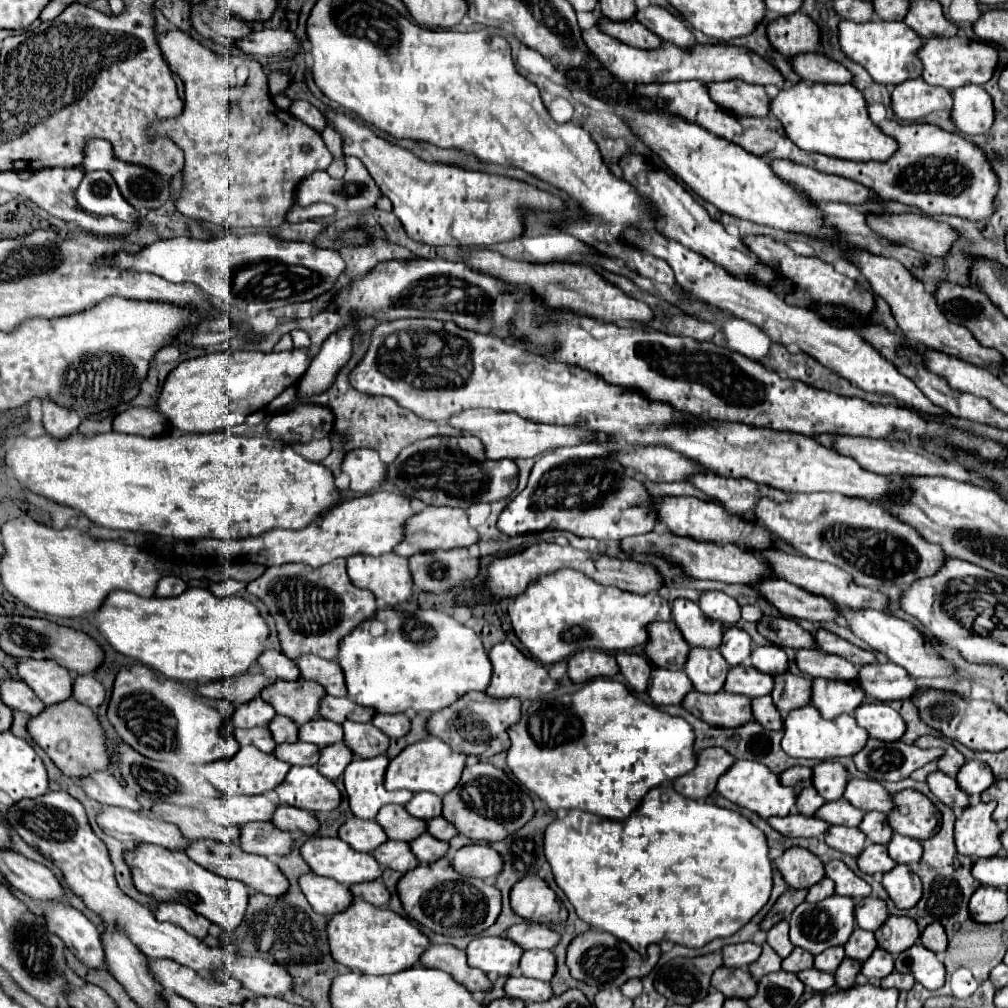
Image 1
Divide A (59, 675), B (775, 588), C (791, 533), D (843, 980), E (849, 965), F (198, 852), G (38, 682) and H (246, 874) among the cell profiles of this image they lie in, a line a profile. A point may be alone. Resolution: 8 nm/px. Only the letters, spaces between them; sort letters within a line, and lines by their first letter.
A G
B
C
D E
F H

